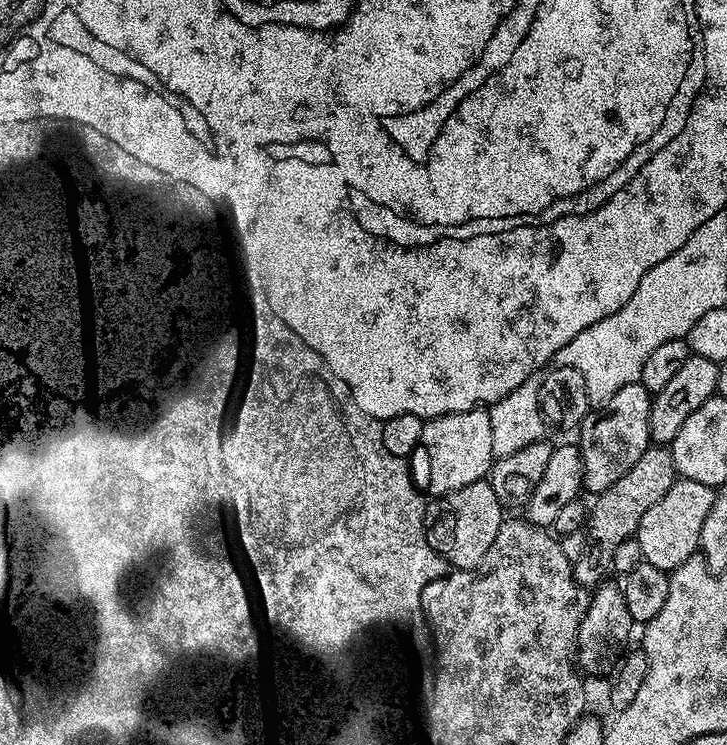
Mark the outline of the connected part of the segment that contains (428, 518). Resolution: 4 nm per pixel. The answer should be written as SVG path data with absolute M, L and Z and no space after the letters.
M482 479L433 499L424 509L424 533L430 546L453 569L471 570L486 550L494 546L494 538L498 538L498 530L505 519L505 509L498 498L494 498L494 490L487 479Z

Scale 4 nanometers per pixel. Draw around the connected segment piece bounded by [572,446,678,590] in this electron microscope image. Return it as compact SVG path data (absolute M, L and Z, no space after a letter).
M649 446L642 458L638 458L638 462L634 462L618 482L614 482L614 486L595 497L596 505L587 513L586 527L582 532L584 545L572 560L572 576L581 588L595 589L607 577L604 575L612 572L614 550L618 550L622 542L635 537L642 514L646 514L646 510L650 510L650 506L654 506L654 502L658 502L658 498L662 498L677 479L671 451L664 446Z

